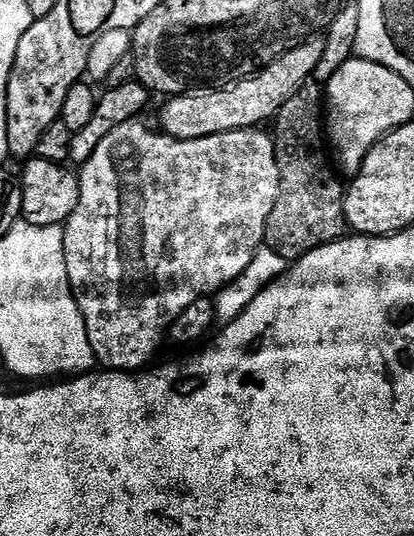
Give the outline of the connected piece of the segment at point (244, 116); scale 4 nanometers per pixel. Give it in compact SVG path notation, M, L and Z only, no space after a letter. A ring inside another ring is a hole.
M312 37L297 49L289 49L277 57L262 71L250 75L247 79L238 79L227 87L187 91L183 95L173 95L159 111L159 123L164 135L175 139L200 139L213 137L230 131L250 131L263 125L263 122L274 120L281 105L297 93L314 76L317 61L325 53L325 38Z

